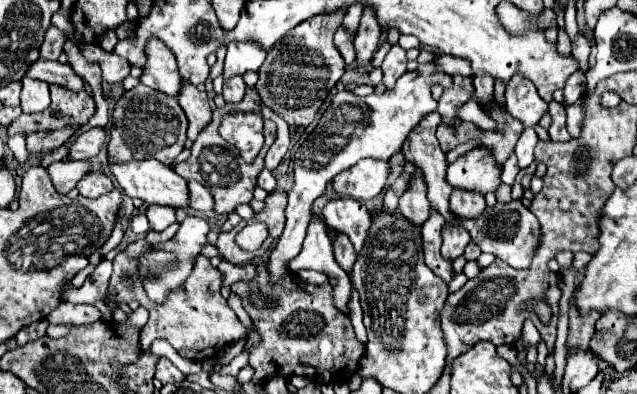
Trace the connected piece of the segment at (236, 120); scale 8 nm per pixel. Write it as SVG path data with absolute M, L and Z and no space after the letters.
M232 112L226 114L220 126L220 136L238 148L240 156L246 162L252 162L262 144L264 144L264 136L262 136L262 114L244 114L244 112Z

